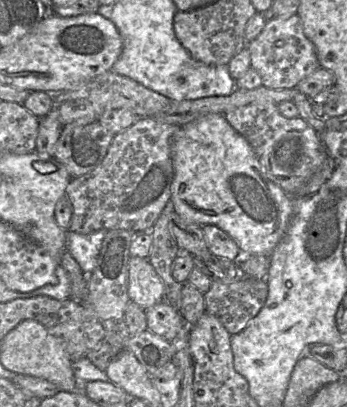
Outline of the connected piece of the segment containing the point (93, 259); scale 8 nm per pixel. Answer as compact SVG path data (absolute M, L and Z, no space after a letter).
M100 229L89 234L67 231L67 247L73 258L88 276L95 268L100 248L107 230Z

